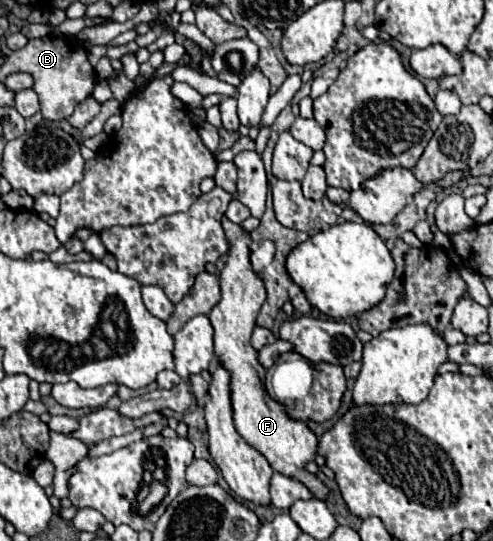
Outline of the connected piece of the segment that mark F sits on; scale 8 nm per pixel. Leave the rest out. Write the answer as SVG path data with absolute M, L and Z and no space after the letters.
M224 219L224 231L230 241L230 253L228 261L220 273L220 289L222 299L220 303L210 311L208 319L214 327L214 359L218 365L226 367L230 371L230 401L234 411L234 425L240 437L252 445L256 451L260 451L270 467L282 475L294 477L302 481L318 499L326 499L328 487L316 477L310 475L304 465L314 459L318 439L308 429L306 423L298 423L298 419L290 419L286 411L282 411L282 403L270 399L264 389L264 377L266 369L258 361L258 351L250 345L252 329L256 327L256 315L266 301L266 289L262 279L252 271L250 265L250 235L240 227Z

